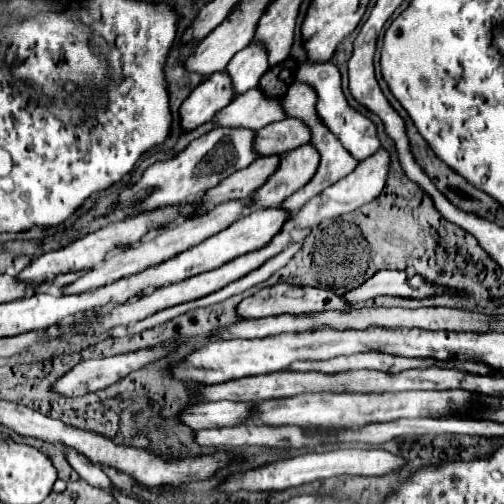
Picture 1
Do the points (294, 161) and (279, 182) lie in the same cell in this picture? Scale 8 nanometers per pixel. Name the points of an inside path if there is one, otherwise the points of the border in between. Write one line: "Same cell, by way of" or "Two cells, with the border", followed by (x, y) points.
Same cell, by way of (288, 171)

